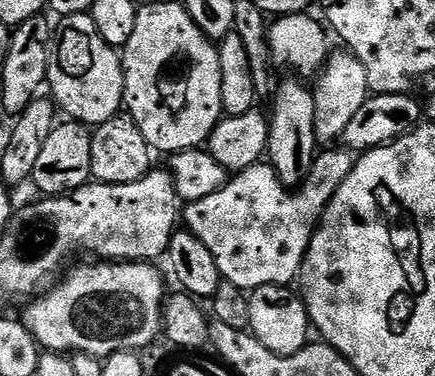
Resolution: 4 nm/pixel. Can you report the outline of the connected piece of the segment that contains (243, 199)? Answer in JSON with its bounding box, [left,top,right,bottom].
[182,146,357,290]

